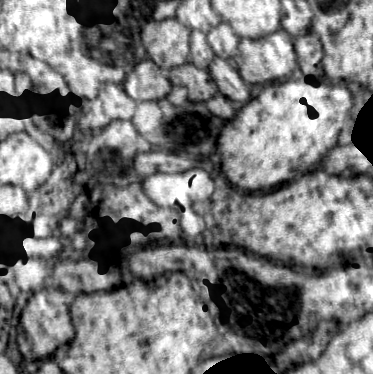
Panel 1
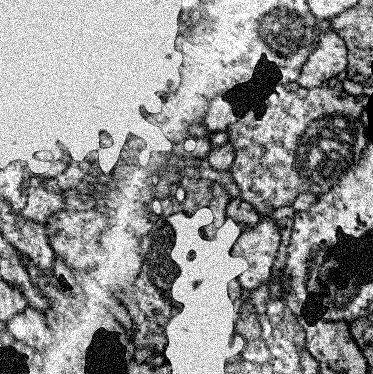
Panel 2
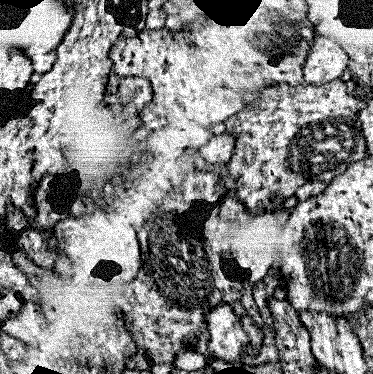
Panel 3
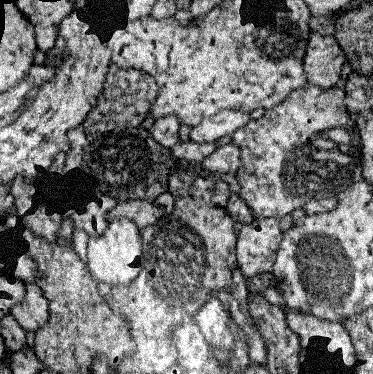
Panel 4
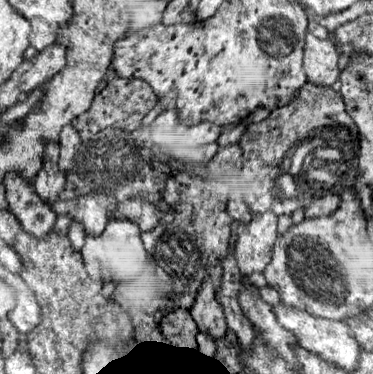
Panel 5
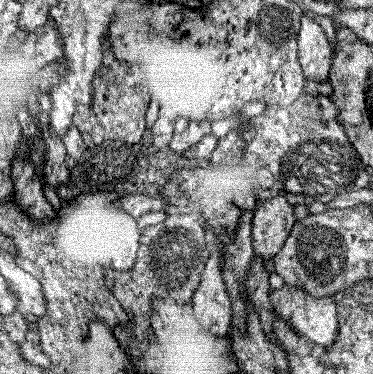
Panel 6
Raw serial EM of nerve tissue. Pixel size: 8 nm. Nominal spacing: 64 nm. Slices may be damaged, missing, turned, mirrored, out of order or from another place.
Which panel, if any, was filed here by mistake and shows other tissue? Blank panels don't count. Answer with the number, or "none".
1

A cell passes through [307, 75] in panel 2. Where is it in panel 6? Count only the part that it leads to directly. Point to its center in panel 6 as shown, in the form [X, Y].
[314, 51]

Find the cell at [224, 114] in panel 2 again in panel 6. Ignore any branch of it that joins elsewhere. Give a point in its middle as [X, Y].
[194, 134]

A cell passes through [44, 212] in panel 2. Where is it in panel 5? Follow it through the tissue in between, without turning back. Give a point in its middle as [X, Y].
[52, 182]

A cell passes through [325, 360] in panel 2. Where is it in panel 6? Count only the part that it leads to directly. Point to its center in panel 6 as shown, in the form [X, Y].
[317, 318]

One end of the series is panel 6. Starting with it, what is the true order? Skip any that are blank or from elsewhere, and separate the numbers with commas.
6, 5, 4, 3, 2

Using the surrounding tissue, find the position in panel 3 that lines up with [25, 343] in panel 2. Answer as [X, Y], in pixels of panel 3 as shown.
[21, 343]

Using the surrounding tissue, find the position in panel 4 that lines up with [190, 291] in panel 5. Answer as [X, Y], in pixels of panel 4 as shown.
[193, 290]

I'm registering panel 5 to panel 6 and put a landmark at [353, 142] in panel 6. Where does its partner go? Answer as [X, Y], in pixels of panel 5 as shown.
[357, 128]

